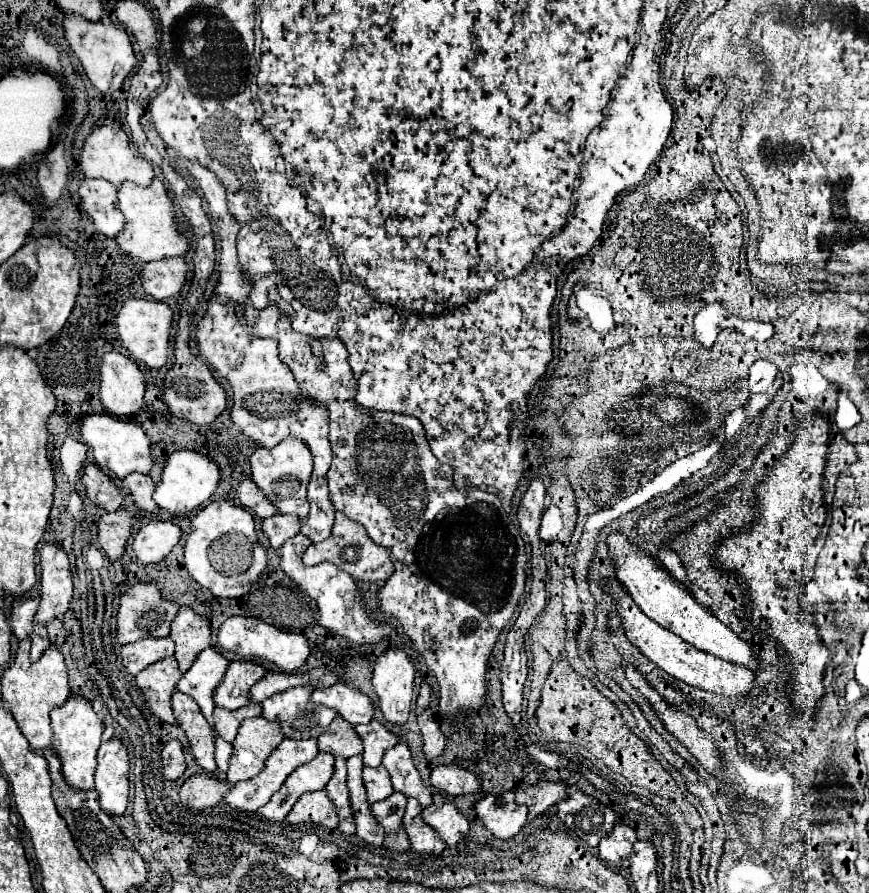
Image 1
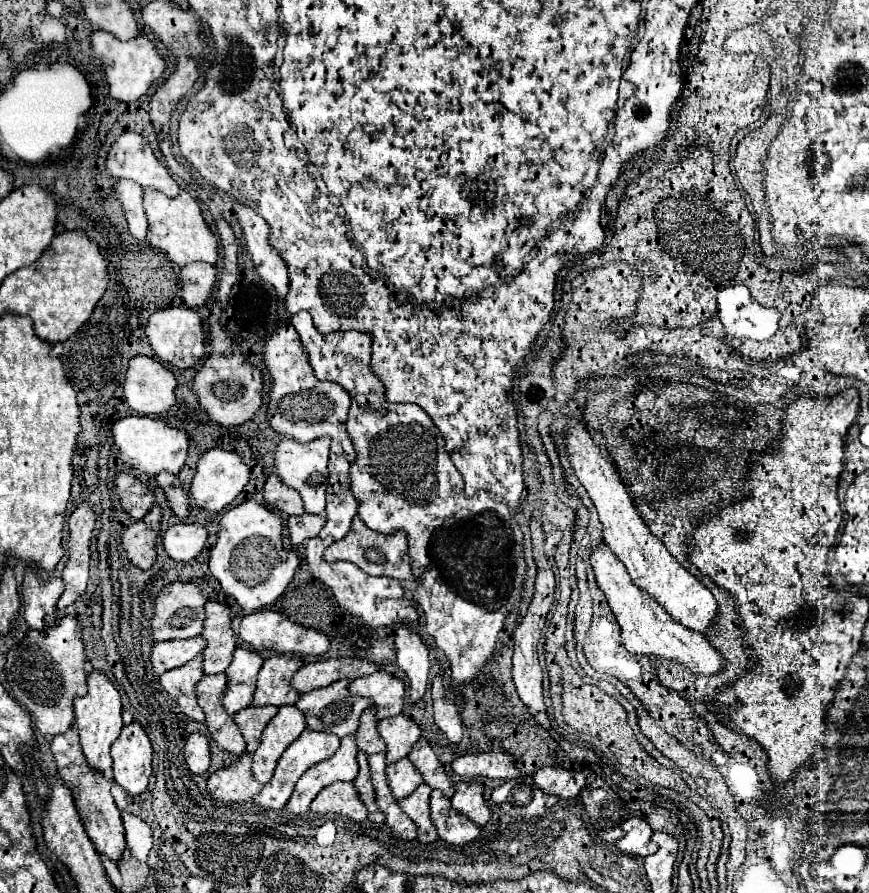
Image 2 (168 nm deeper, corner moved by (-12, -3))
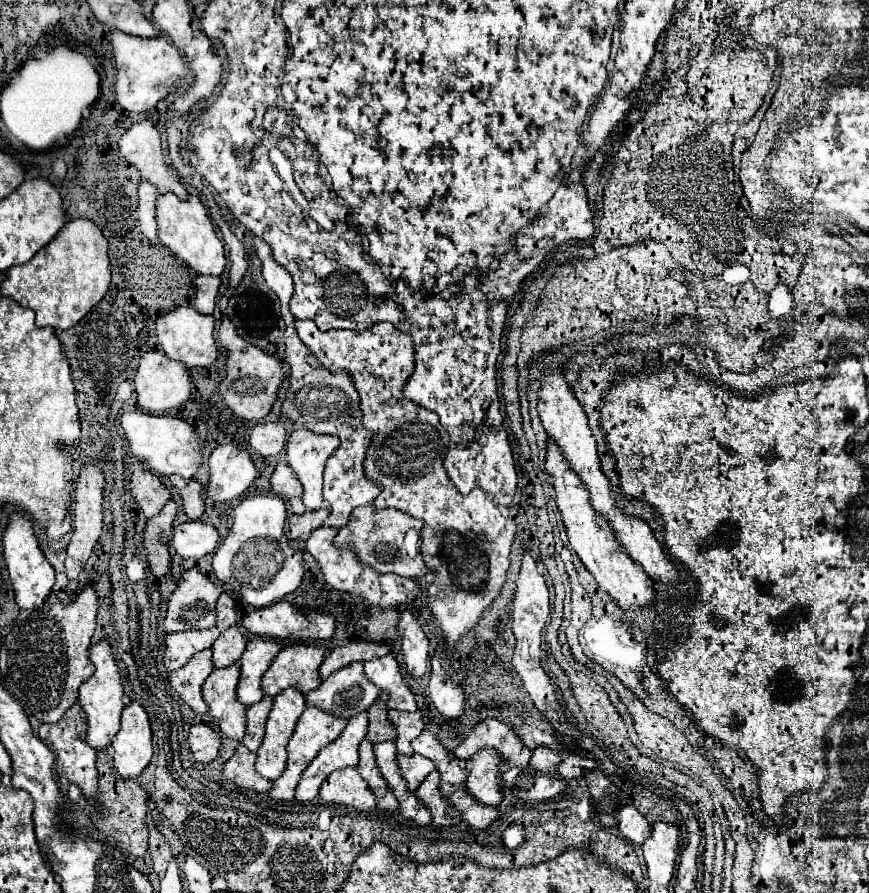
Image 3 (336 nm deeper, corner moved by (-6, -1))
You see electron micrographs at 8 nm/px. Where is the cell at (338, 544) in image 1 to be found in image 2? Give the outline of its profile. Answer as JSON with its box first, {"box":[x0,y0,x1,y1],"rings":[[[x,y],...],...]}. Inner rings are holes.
{"box":[324,516,414,582],"rings":[[[354,516],[350,532],[342,540],[332,542],[324,550],[324,560],[328,560],[330,564],[338,562],[338,560],[348,560],[348,562],[356,564],[358,568],[362,568],[370,576],[386,576],[386,578],[394,578],[394,580],[400,580],[400,582],[414,580],[412,572],[410,572],[410,556],[408,556],[408,546],[406,546],[406,534],[396,532],[392,536],[384,536],[380,532],[370,530],[360,520],[360,516]]]}

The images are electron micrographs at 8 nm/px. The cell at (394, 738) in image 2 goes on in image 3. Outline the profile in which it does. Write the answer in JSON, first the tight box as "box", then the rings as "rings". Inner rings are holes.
{"box":[390,710,424,754],"rings":[[[390,710],[390,720],[394,722],[396,730],[398,730],[398,738],[396,738],[396,748],[398,754],[412,754],[412,740],[418,738],[424,730],[424,720],[422,720],[422,712],[400,712],[400,710]]]}

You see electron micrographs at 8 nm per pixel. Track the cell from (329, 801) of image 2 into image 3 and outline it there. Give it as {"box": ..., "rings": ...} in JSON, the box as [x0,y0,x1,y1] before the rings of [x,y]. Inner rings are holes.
{"box":[320,766,376,810],"rings":[[[348,766],[348,768],[332,772],[320,788],[320,798],[332,804],[354,806],[356,810],[376,808],[374,792],[366,786],[356,766]]]}

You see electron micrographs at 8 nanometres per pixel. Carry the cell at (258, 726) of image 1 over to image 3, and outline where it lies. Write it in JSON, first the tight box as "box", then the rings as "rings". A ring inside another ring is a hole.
{"box":[256,688,306,780],"rings":[[[286,688],[274,698],[274,706],[266,722],[266,736],[258,750],[258,760],[256,760],[256,770],[264,778],[276,780],[284,774],[288,758],[286,746],[304,708],[306,700],[300,690]]]}

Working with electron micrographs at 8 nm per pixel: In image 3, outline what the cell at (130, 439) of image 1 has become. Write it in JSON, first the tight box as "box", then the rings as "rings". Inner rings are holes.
{"box":[122,410,202,478],"rings":[[[134,410],[134,412],[124,412],[122,418],[122,428],[126,432],[126,438],[130,442],[130,450],[148,464],[148,468],[158,474],[158,476],[170,476],[170,474],[180,474],[182,478],[194,478],[198,468],[202,466],[202,446],[200,438],[188,422],[174,418],[174,416],[154,416],[144,410]],[[150,436],[158,436],[152,446],[150,446]]]}

